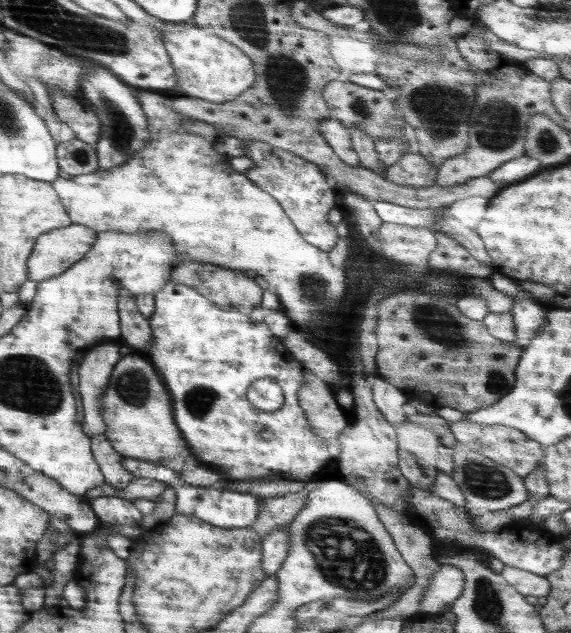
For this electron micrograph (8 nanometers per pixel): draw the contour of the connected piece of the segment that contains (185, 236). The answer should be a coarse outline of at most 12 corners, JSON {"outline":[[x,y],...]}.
{"outline":[[172,94],[150,141],[50,184],[72,224],[166,234],[252,271],[298,326],[340,328],[347,270],[236,171]]}

